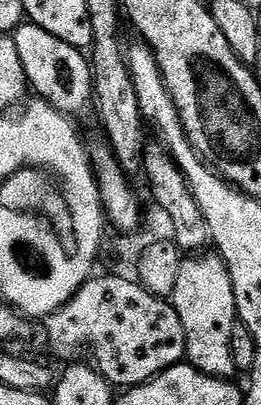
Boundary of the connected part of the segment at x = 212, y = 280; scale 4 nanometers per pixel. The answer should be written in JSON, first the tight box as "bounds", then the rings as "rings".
{"bounds":[169,252,239,379],"rings":[[[210,252],[191,255],[183,260],[177,275],[177,287],[173,287],[169,300],[177,315],[181,315],[181,327],[185,327],[186,360],[207,377],[231,379],[237,373],[231,346],[233,327],[239,316],[237,299],[233,295],[233,279],[229,279],[222,257],[218,252]]]}

